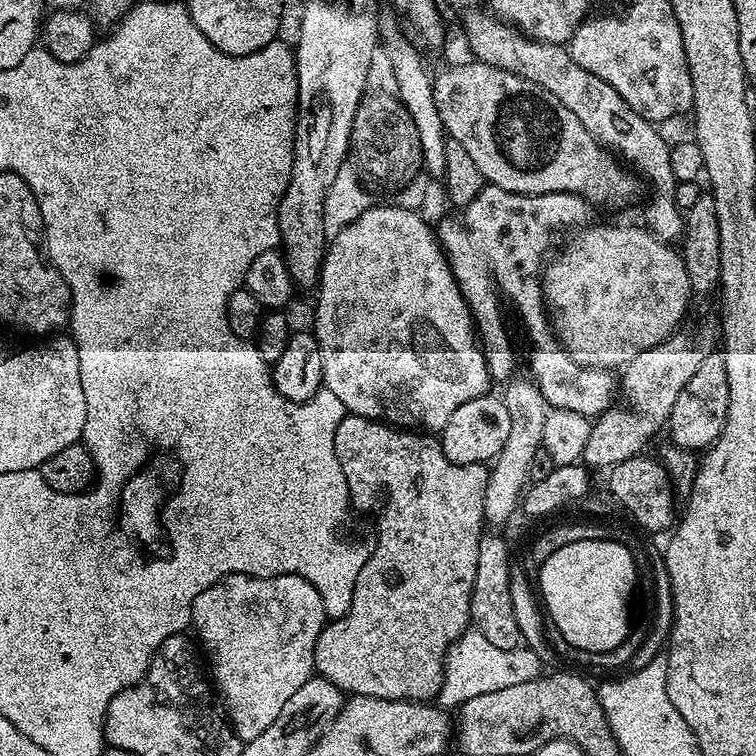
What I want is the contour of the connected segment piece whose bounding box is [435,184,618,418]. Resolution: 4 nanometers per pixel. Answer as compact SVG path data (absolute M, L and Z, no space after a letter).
M488 184L462 209L460 220L445 218L435 229L440 248L448 257L448 268L454 274L456 285L460 287L462 298L472 313L478 343L484 349L484 360L488 363L489 377L493 381L507 381L507 376L516 368L516 352L504 329L497 288L516 307L528 331L528 340L536 347L528 360L532 367L531 379L549 409L574 410L574 414L589 418L601 416L613 407L615 400L612 399L618 396L618 380L607 368L578 366L560 347L546 315L542 265L546 260L544 252L553 251L552 228L579 230L593 223L592 212L593 205L569 192L527 196Z

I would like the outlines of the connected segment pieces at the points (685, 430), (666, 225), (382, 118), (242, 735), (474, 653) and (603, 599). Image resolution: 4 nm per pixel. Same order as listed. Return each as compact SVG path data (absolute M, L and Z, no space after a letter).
M713 350L706 358L702 358L702 366L698 366L694 378L690 378L686 386L682 386L682 394L678 394L674 410L670 410L666 432L672 435L671 443L677 448L686 448L693 454L711 448L712 443L720 437L726 426L727 405L728 387L724 354L723 351Z
M468 12L464 16L464 36L468 39L469 50L476 55L473 57L481 64L498 66L518 74L542 86L542 90L554 94L554 98L558 98L558 102L562 102L562 106L566 106L566 110L570 110L570 114L574 114L574 118L578 118L578 122L590 130L592 137L602 147L618 154L625 165L631 166L652 183L656 193L649 198L644 208L643 227L654 233L659 240L679 241L684 235L684 218L673 196L678 182L670 170L670 146L658 138L656 124L639 116L612 86L602 82L602 78L594 78L590 70L582 70L565 45L532 40L517 32L512 25L484 12Z
M384 92L377 96L365 95L360 101L354 114L348 147L355 171L361 177L369 176L376 184L407 185L413 179L412 171L416 164L418 168L421 163L419 132L411 114L395 95L387 96Z
M242 574L225 576L214 586L202 590L198 598L194 598L191 627L194 632L196 628L200 635L199 643L206 657L215 691L222 701L228 723L241 742L258 738L258 734L262 734L262 730L266 730L266 726L270 726L270 722L274 722L274 718L282 714L282 706L290 702L290 697L302 690L306 681L312 679L316 666L314 650L318 634L322 634L325 623L324 607L318 590L314 590L314 586L306 582L306 578L294 574L270 578Z
M469 627L448 648L444 658L444 685L440 688L438 704L444 710L459 709L461 704L478 698L478 694L491 694L493 690L506 690L506 686L519 686L541 675L542 665L534 650L521 646L514 650L502 650L492 645L478 630Z
M614 540L573 542L550 554L538 575L543 611L570 646L579 651L604 652L618 647L628 636L628 603L638 569L626 546Z

